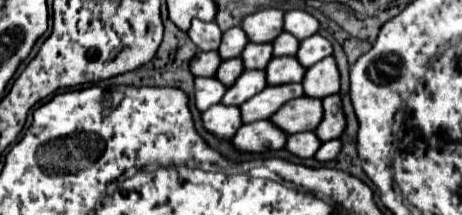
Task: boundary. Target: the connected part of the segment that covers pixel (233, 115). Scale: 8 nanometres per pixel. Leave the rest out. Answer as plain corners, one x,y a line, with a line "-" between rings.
211,105
203,113
203,125
217,137
233,137
237,129
243,125
241,123
241,109
235,105

